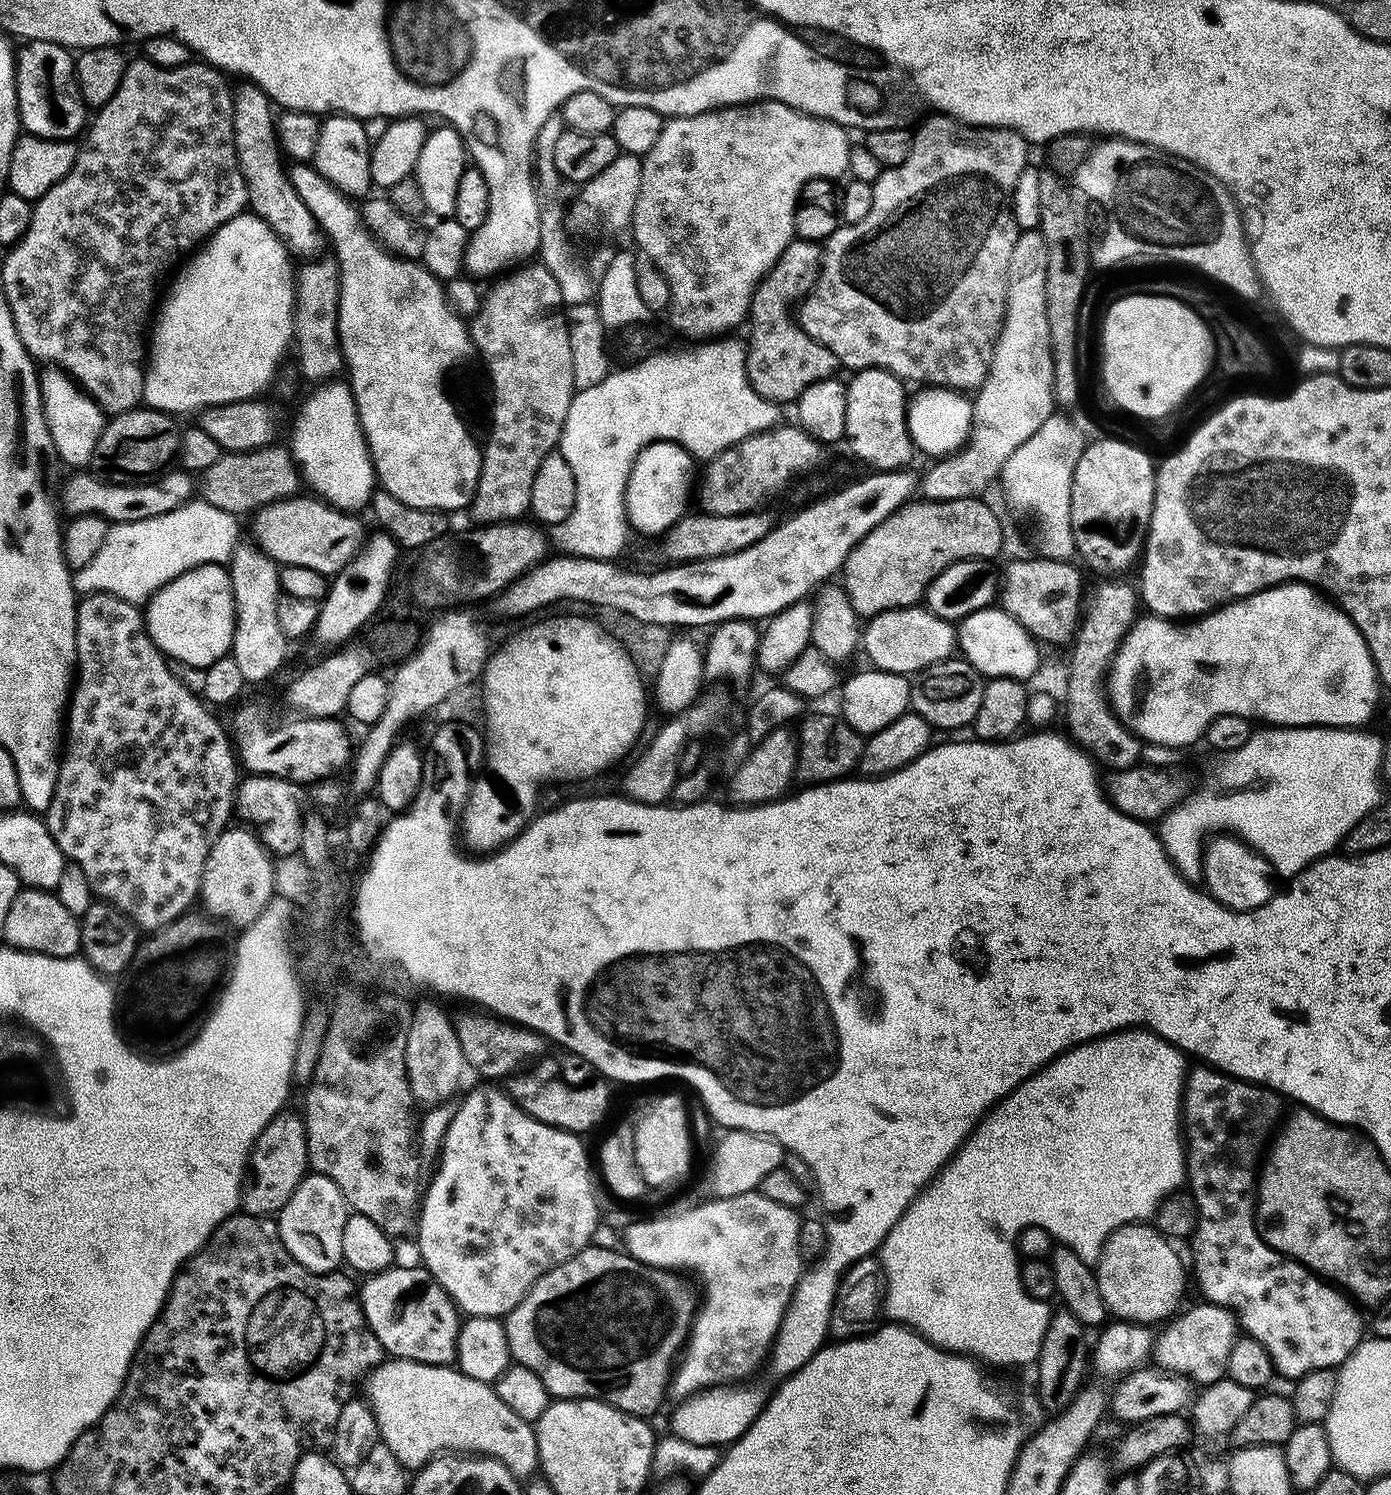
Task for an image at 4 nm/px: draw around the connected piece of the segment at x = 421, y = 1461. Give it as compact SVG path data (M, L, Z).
M388 1358L385 1359L383 1364L376 1365L375 1368L371 1369L367 1380L368 1396L366 1395L366 1400L371 1407L373 1414L376 1416L376 1425L380 1431L380 1440L394 1454L394 1458L398 1458L398 1462L403 1464L405 1468L409 1470L419 1470L437 1454L444 1454L449 1450L455 1450L460 1454L479 1453L479 1455L482 1456L490 1456L493 1460L500 1460L511 1470L512 1475L517 1478L525 1478L524 1476L528 1475L528 1477L531 1477L533 1475L531 1472L533 1471L535 1473L537 1471L540 1455L536 1449L535 1427L533 1427L529 1421L524 1420L516 1414L514 1410L512 1410L510 1406L499 1397L493 1385L478 1382L474 1378L462 1374L460 1369L455 1366L445 1366L443 1364L419 1364L413 1360L402 1360L399 1358Z

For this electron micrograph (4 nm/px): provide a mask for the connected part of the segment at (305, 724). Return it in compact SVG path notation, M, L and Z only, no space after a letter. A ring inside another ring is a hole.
M241 703L236 713L232 716L230 736L234 741L234 751L245 773L253 776L277 776L283 780L291 780L301 786L315 785L317 782L335 777L339 768L347 769L350 764L350 748L348 752L348 738L339 719L323 720L303 714L297 715L296 720L284 720L272 728L272 720L264 713L260 704Z

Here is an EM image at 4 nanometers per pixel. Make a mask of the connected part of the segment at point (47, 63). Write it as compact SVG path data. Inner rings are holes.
M29 39L27 43L24 49L16 52L16 105L20 111L21 129L27 135L41 136L47 140L75 141L89 123L90 109L84 103L76 81L76 61L73 53L64 45L49 40Z

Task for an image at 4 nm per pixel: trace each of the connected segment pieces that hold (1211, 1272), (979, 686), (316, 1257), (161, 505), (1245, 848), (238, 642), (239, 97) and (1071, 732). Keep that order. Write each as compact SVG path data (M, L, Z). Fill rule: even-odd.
M1196 1066L1200 1068L1196 1068L1187 1073L1185 1082L1184 1082L1184 1095L1182 1097L1182 1132L1183 1135L1186 1137L1186 1184L1187 1187L1190 1189L1191 1194L1193 1198L1196 1200L1196 1205L1198 1206L1198 1214L1200 1217L1198 1218L1198 1222L1196 1223L1196 1229L1192 1232L1192 1235L1190 1237L1190 1245L1192 1244L1192 1264L1194 1267L1196 1267L1196 1276L1200 1282L1200 1292L1205 1301L1209 1304L1217 1304L1219 1308L1227 1308L1231 1310L1239 1324L1239 1327L1243 1329L1247 1335L1251 1336L1252 1339L1257 1340L1260 1345L1268 1353L1270 1354L1270 1358L1272 1359L1272 1366L1273 1369L1277 1373L1280 1372L1284 1376L1289 1376L1290 1380L1292 1382L1295 1382L1300 1379L1301 1376L1305 1376L1306 1374L1310 1374L1311 1372L1323 1372L1325 1370L1336 1370L1339 1369L1340 1365L1343 1364L1344 1360L1348 1355L1353 1352L1353 1350L1358 1347L1361 1340L1365 1339L1366 1336L1366 1320L1363 1320L1362 1317L1360 1317L1361 1309L1357 1307L1355 1303L1347 1295L1342 1294L1341 1289L1339 1287L1333 1286L1329 1281L1319 1277L1316 1275L1315 1272L1311 1272L1309 1268L1305 1268L1304 1265L1300 1264L1296 1260L1290 1260L1287 1256L1282 1255L1280 1252L1275 1252L1272 1247L1270 1247L1263 1238L1260 1236L1260 1231L1256 1229L1256 1197L1258 1195L1258 1173L1262 1167L1262 1157L1265 1155L1266 1152L1266 1145L1269 1143L1270 1137L1277 1131L1278 1125L1281 1123L1282 1120L1282 1112L1280 1116L1280 1103L1282 1103L1282 1097L1280 1093L1276 1092L1272 1088L1265 1088L1258 1084L1251 1084L1249 1080L1235 1080L1232 1076L1226 1075L1224 1072L1219 1072L1216 1068L1210 1068L1207 1066Z
M949 658L931 664L929 668L923 668L915 673L910 684L910 708L933 729L940 728L964 728L975 721L978 714L978 706L982 706L982 690L986 680L980 675L969 660L963 658Z
M309 1174L278 1213L280 1219L278 1237L284 1243L284 1249L307 1272L317 1274L334 1272L344 1264L342 1230L346 1226L349 1215L348 1202L334 1181L319 1174Z
M80 470L64 484L64 489L58 492L58 504L61 509L68 511L69 517L78 514L93 512L106 517L112 524L125 524L126 522L142 522L146 518L158 518L176 510L178 506L188 503L194 496L193 473L183 470L165 471L163 474L146 480L139 484L112 484L108 480Z
M1216 834L1205 843L1202 880L1208 883L1206 891L1209 896L1235 912L1249 912L1252 908L1262 907L1278 888L1268 859L1259 856L1249 844L1232 834Z
M237 543L230 563L228 577L232 580L232 593L236 603L236 621L231 655L238 662L242 678L249 685L268 680L288 660L290 641L278 623L278 598L280 590L280 568L255 543Z
M247 82L237 83L232 94L234 106L234 146L246 182L248 208L251 215L262 218L274 230L293 257L315 259L326 248L326 237L319 222L310 214L306 202L294 190L288 177L288 168L282 159L282 149L276 131L277 113L272 99L258 87ZM272 111L274 111L272 113ZM284 163L284 164L283 164Z
M1104 578L1096 589L1090 592L1090 607L1083 613L1080 626L1076 629L1074 639L1071 641L1072 661L1068 664L1068 705L1063 705L1064 724L1067 735L1072 743L1080 745L1085 752L1091 754L1097 761L1112 764L1113 769L1134 768L1142 760L1142 741L1133 734L1129 728L1117 718L1108 702L1106 691L1106 677L1112 666L1112 658L1120 648L1124 636L1130 631L1138 619L1138 588L1135 583L1127 584L1124 578Z

